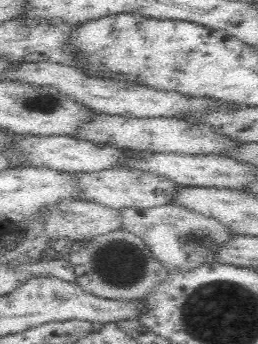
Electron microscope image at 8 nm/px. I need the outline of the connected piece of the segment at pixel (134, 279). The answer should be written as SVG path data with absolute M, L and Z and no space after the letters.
M124 228L101 237L76 241L65 257L74 272L74 284L78 284L84 292L108 300L144 299L170 276L170 272L153 258L144 240Z

